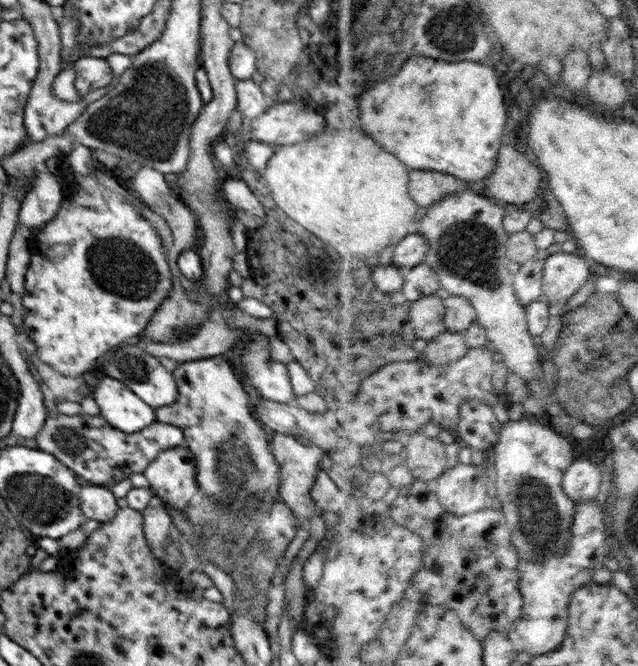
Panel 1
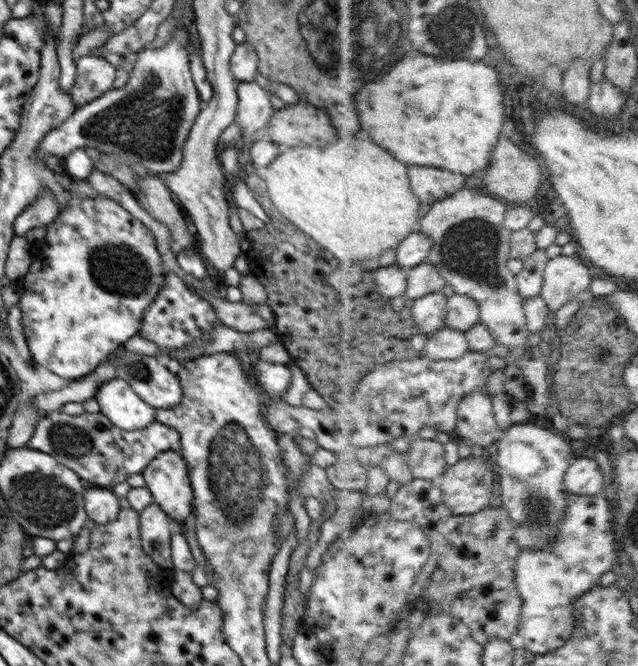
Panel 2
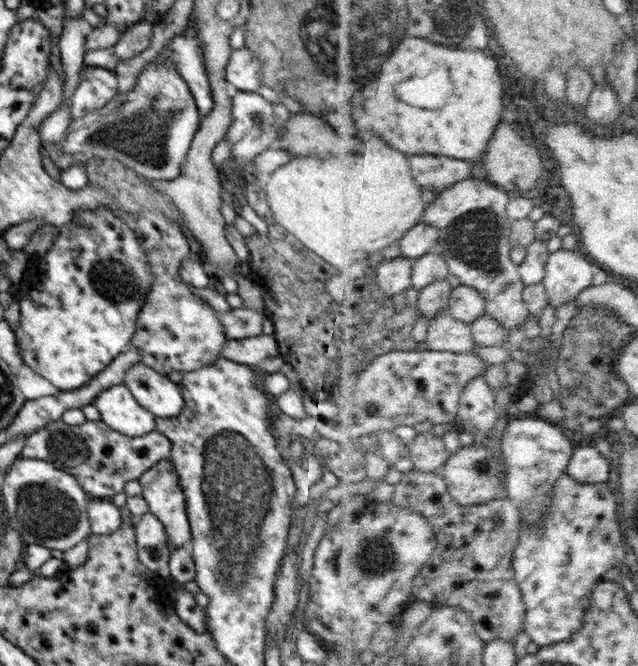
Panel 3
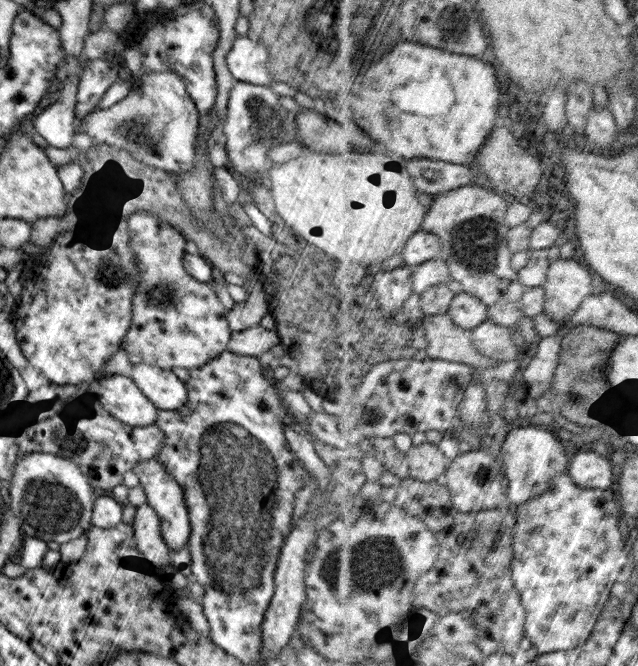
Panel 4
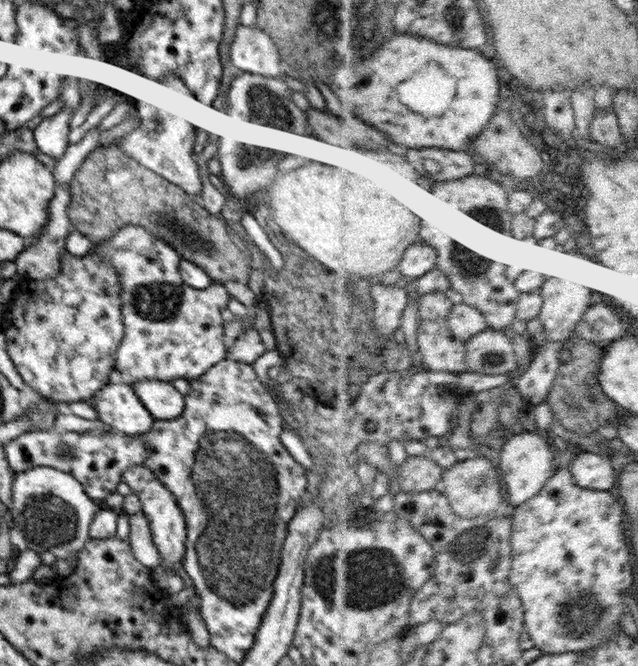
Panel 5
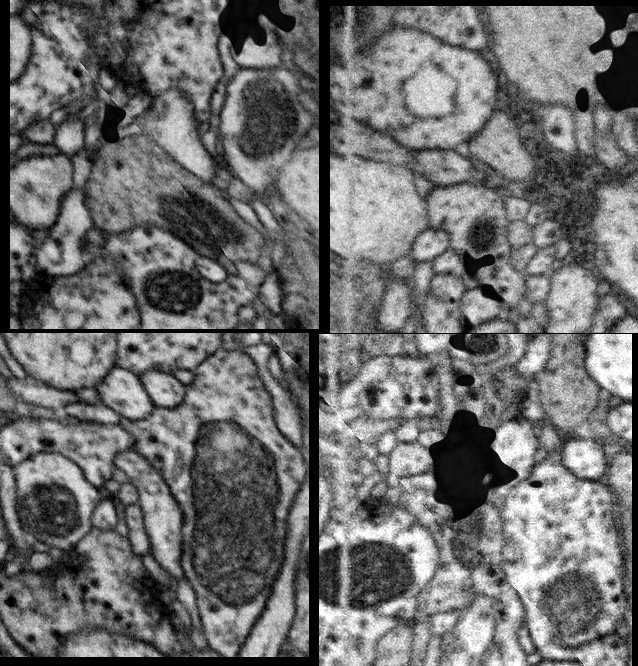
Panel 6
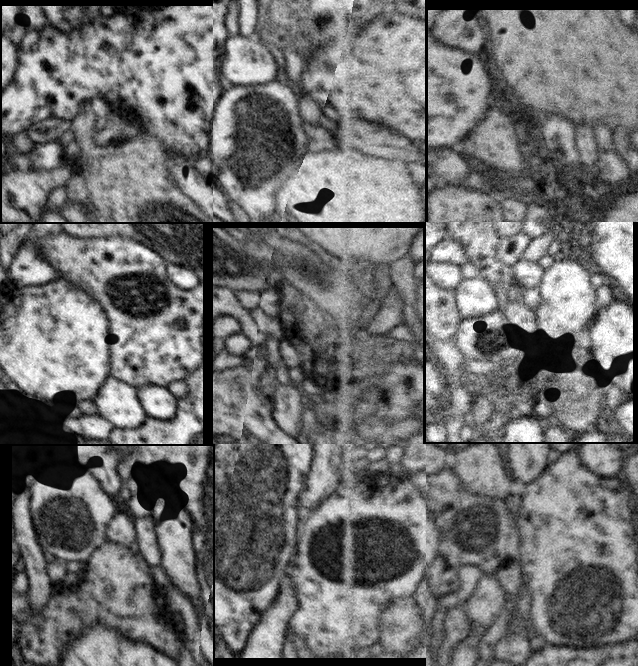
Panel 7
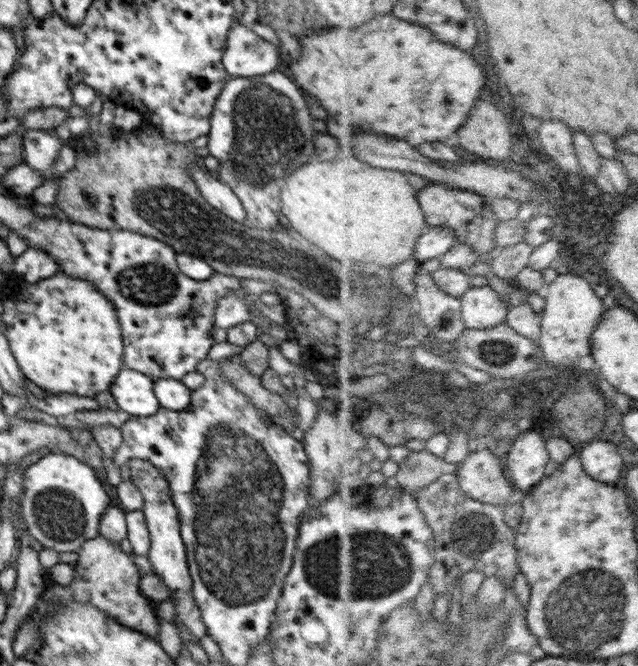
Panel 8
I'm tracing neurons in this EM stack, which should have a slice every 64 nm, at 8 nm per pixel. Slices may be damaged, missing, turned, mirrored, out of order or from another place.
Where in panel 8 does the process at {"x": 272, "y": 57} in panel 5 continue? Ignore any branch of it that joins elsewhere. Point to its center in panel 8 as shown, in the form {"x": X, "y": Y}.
{"x": 246, "y": 54}

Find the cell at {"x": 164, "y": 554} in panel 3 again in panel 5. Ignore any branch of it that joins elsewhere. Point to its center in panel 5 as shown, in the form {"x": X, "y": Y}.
{"x": 141, "y": 542}

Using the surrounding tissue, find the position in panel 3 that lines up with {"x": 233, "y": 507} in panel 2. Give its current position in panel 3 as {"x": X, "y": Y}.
{"x": 232, "y": 515}

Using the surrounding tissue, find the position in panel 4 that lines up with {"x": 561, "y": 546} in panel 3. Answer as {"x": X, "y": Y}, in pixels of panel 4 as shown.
{"x": 560, "y": 554}

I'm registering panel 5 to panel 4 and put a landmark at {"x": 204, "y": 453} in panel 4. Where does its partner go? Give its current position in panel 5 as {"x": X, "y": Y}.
{"x": 201, "y": 460}

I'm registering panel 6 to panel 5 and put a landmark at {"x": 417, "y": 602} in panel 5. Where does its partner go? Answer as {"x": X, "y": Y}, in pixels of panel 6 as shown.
{"x": 422, "y": 597}

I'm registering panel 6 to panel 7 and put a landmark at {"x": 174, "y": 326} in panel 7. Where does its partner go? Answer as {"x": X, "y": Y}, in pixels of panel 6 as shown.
{"x": 202, "y": 320}

